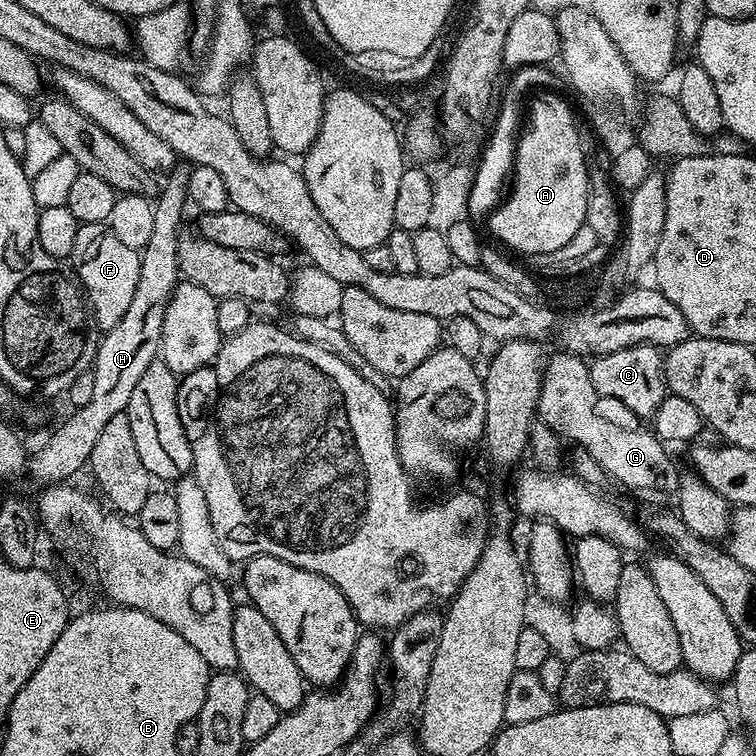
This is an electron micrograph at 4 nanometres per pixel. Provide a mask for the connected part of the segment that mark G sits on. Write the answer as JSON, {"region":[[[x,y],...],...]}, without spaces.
{"region":[[[560,350],[557,353],[557,356],[549,355],[544,365],[544,381],[536,407],[539,423],[558,437],[573,440],[573,445],[584,448],[586,454],[602,466],[609,481],[617,480],[632,492],[648,492],[658,487],[664,480],[660,473],[660,459],[666,448],[656,433],[648,426],[644,426],[641,432],[635,432],[603,416],[600,413],[602,400],[596,394],[588,364],[571,352]]]}

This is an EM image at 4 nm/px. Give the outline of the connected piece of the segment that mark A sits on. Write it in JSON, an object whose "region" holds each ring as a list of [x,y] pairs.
{"region":[[[558,94],[537,95],[540,97],[529,108],[527,105],[526,127],[518,136],[510,191],[486,220],[489,230],[505,244],[503,245],[505,249],[513,248],[508,249],[513,253],[524,252],[525,257],[562,250],[562,246],[566,246],[566,242],[570,242],[570,238],[574,238],[574,234],[578,234],[578,230],[585,227],[584,219],[590,195],[588,186],[590,164],[582,146],[579,145],[579,134],[575,128],[577,117],[572,114],[571,106],[562,97],[554,95]]]}

